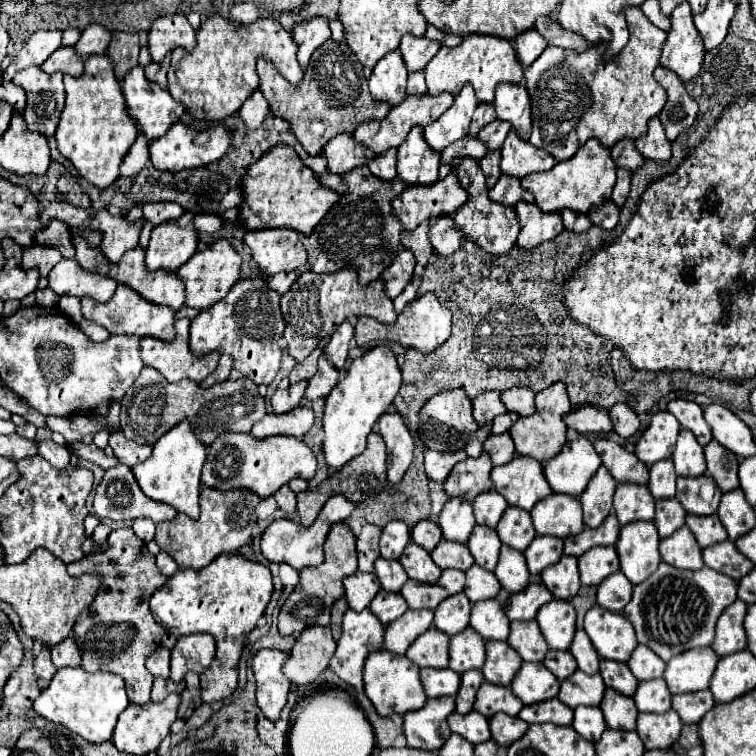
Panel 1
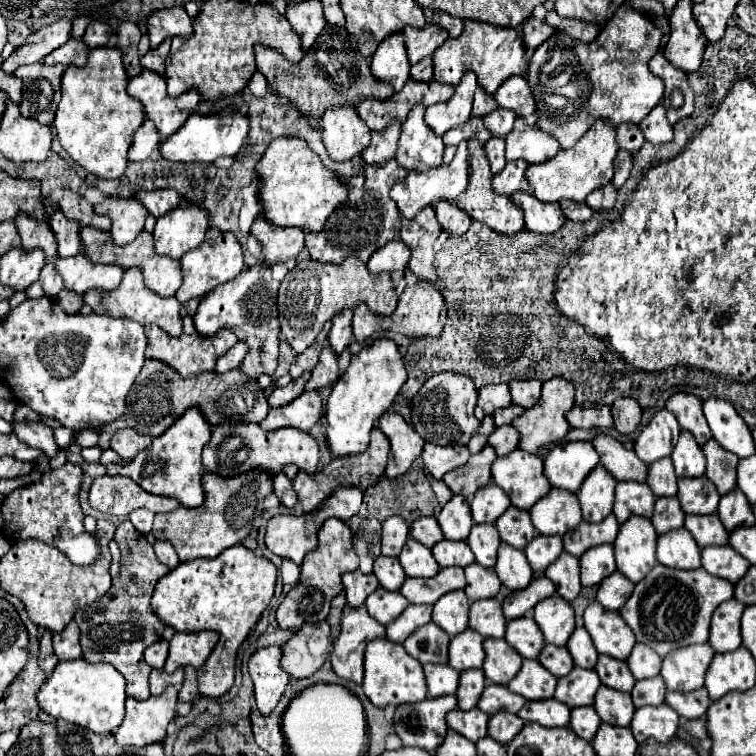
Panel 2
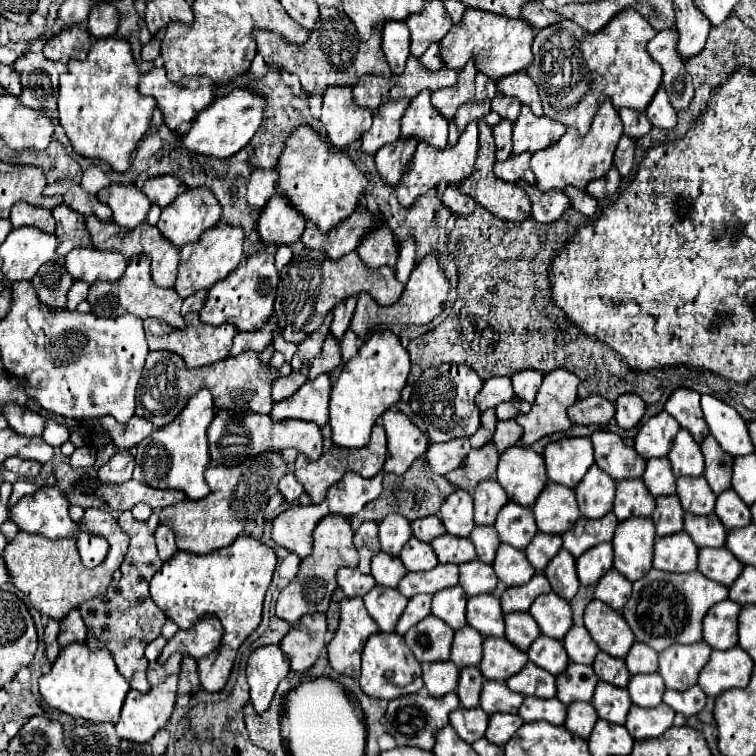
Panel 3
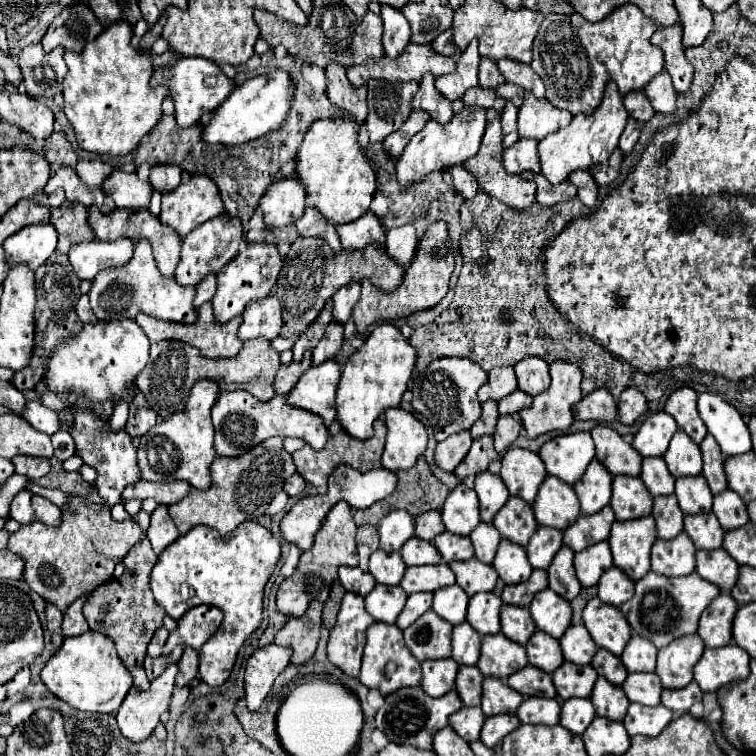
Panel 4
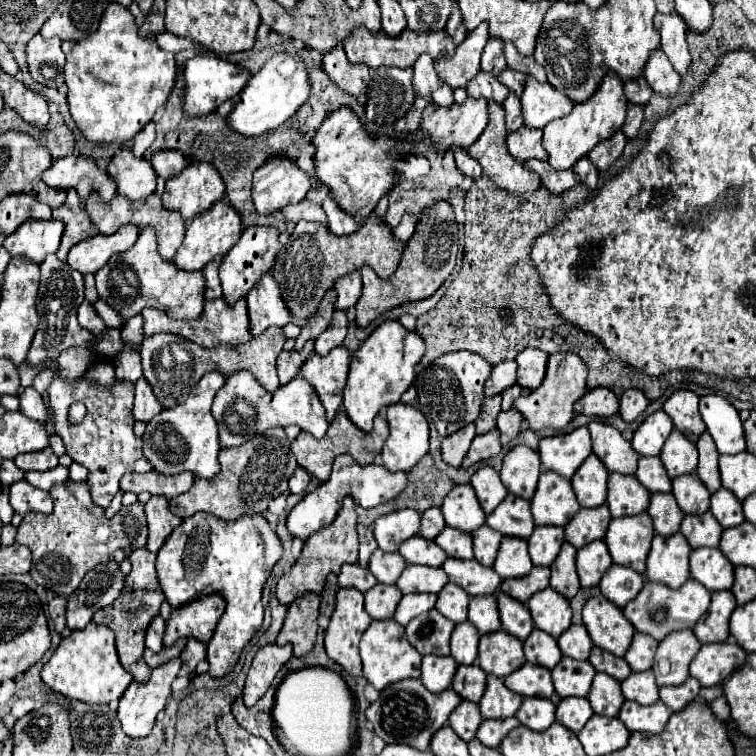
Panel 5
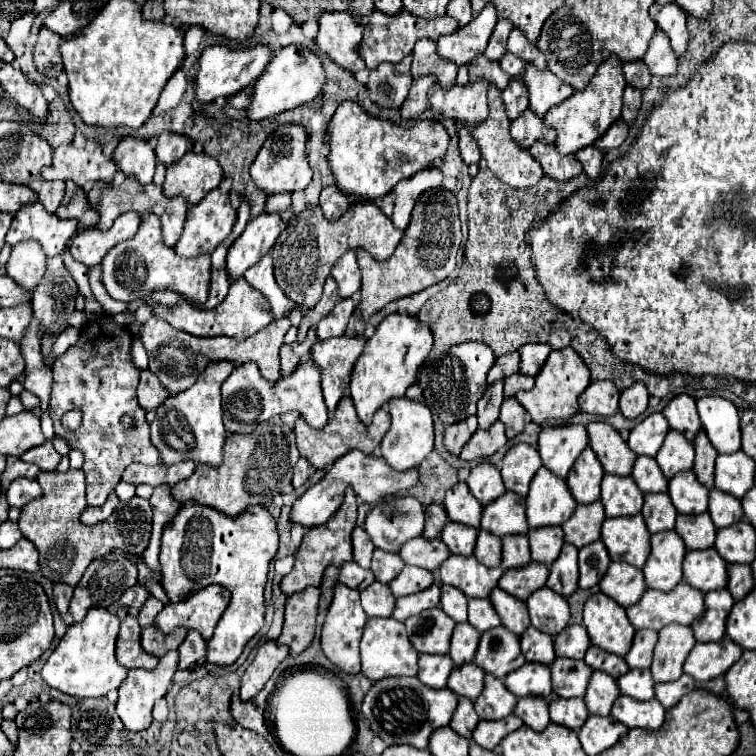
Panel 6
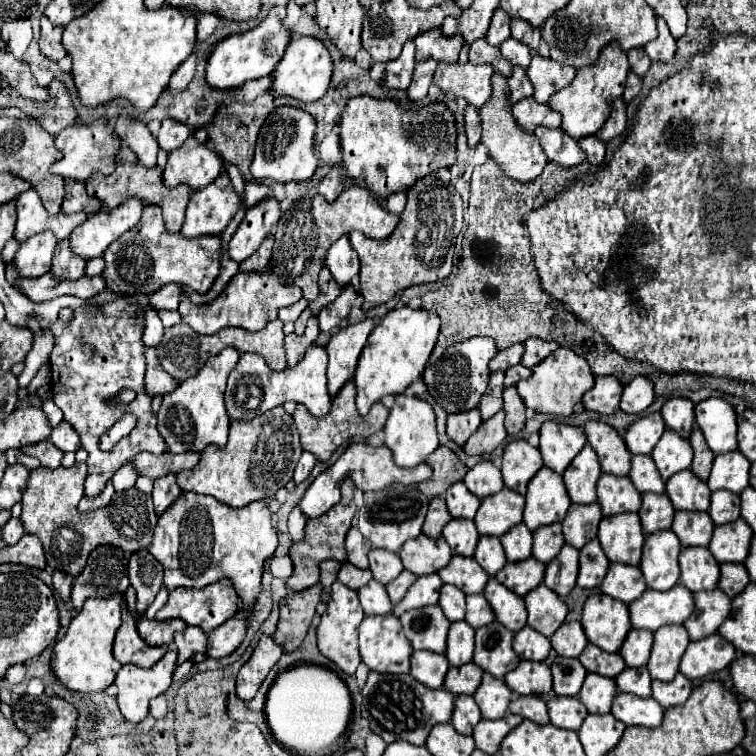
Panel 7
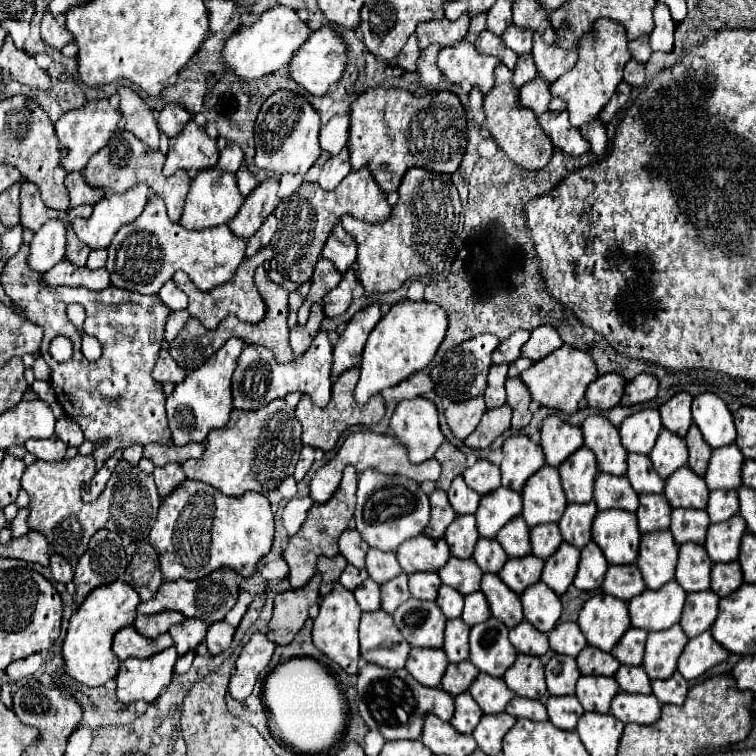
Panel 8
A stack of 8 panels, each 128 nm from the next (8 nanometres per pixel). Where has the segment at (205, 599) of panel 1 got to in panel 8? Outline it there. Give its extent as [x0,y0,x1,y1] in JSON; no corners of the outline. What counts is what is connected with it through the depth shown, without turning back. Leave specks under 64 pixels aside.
[148,480,274,654]

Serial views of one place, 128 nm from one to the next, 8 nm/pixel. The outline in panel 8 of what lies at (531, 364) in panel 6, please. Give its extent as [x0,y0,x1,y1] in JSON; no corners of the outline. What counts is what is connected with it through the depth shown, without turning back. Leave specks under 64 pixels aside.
[522,324,564,362]

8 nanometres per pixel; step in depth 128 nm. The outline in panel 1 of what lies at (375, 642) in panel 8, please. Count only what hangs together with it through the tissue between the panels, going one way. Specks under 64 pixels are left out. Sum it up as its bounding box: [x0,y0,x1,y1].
[364,650,426,716]

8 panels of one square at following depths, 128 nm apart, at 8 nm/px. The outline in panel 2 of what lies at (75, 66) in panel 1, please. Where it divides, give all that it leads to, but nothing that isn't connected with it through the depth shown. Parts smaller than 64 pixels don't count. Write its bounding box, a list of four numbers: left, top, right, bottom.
[42,38,88,66]

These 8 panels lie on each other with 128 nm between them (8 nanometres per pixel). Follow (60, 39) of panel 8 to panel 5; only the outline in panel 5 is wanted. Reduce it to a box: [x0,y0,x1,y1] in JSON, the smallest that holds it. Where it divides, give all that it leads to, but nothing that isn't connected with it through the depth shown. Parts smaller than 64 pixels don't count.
[26,34,64,88]

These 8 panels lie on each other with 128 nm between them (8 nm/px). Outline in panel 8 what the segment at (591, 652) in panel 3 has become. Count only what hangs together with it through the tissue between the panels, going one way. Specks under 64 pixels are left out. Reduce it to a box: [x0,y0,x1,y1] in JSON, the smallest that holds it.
[550,622,588,656]

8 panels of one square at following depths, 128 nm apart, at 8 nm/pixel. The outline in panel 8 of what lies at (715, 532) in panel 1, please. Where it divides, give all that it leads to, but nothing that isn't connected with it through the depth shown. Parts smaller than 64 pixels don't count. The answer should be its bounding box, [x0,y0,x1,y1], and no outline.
[670,508,710,544]

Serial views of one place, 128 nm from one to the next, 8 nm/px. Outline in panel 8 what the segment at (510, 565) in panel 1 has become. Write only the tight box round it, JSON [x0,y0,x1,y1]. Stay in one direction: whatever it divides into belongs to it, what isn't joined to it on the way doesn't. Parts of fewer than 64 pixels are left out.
[496,516,530,558]

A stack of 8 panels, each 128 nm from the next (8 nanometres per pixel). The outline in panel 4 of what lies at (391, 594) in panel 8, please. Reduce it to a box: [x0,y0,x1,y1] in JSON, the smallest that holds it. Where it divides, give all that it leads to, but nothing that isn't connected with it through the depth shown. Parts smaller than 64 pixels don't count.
[400,564,454,594]

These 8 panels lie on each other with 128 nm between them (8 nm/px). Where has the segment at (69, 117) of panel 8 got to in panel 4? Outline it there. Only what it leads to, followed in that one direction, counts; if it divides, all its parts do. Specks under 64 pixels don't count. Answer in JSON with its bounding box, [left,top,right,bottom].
[46,168,110,212]

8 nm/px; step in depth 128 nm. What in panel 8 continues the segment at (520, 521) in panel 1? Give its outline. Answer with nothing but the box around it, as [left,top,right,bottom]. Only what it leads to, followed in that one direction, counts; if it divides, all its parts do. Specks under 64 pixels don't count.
[476,488,522,538]

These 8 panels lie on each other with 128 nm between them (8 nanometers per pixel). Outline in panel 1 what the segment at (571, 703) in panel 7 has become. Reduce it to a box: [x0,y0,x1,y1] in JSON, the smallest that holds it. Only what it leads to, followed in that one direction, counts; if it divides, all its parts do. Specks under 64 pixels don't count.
[572,708,606,742]

